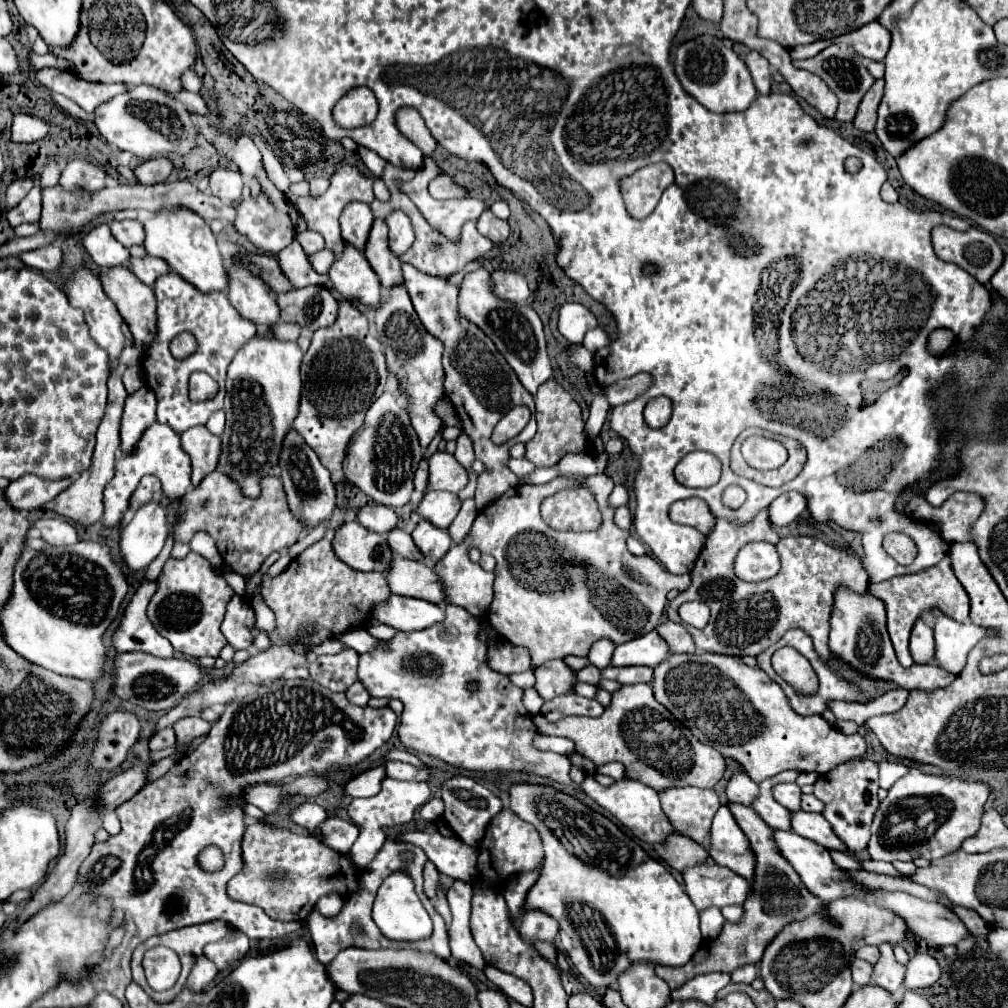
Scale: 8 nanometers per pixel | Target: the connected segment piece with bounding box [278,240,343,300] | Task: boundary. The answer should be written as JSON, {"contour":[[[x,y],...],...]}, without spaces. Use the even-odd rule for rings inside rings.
{"contour":[[[292,240],[290,246],[286,246],[284,250],[278,252],[278,262],[284,270],[284,274],[288,276],[288,280],[294,284],[294,288],[304,288],[306,286],[324,286],[326,290],[330,290],[334,294],[336,300],[342,300],[343,297],[338,294],[338,290],[334,290],[328,284],[328,276],[326,274],[318,274],[310,260],[308,254],[302,250],[298,240]]]}

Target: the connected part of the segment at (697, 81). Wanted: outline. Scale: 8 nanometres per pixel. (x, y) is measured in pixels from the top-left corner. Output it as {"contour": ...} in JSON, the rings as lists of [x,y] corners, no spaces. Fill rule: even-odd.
{"contour":[[[702,34],[680,46],[674,46],[672,64],[682,88],[710,112],[742,112],[754,102],[758,94],[744,60],[740,60],[734,50],[726,48],[716,36]]]}

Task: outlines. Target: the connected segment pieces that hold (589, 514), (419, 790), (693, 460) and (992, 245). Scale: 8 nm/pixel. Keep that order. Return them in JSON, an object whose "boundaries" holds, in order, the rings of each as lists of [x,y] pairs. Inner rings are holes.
{"boundaries":[[[[582,484],[548,496],[540,506],[540,514],[556,530],[598,530],[602,522],[594,492]]],[[[384,778],[382,790],[376,796],[370,798],[354,799],[348,807],[348,814],[356,826],[362,826],[364,830],[376,830],[376,828],[400,828],[408,824],[414,818],[414,812],[430,800],[430,788],[426,782],[404,782],[404,780],[392,780]]],[[[690,452],[676,466],[676,482],[688,488],[708,488],[720,480],[720,460],[710,452]]],[[[936,226],[932,230],[932,246],[934,246],[934,252],[938,254],[938,258],[952,262],[952,264],[958,264],[968,274],[972,274],[980,284],[990,282],[990,278],[996,274],[996,270],[1004,262],[1004,252],[998,246],[996,238],[980,228],[970,228],[968,232],[958,232],[948,226]]]]}

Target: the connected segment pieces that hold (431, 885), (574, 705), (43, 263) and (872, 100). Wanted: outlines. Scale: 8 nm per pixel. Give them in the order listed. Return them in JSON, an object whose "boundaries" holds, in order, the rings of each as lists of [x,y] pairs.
{"boundaries":[[[[428,862],[424,868],[424,892],[430,900],[436,898],[438,886],[440,886],[440,872],[436,870],[436,866],[432,862]]],[[[566,694],[566,696],[558,696],[554,700],[544,702],[542,706],[542,714],[546,716],[548,722],[556,722],[560,718],[566,716],[602,716],[604,706],[598,704],[596,700],[578,696],[578,694]]],[[[58,244],[46,246],[46,248],[38,248],[38,250],[30,250],[30,252],[22,252],[18,254],[18,258],[36,270],[58,270],[60,262],[62,262],[62,250]]],[[[876,80],[872,84],[872,88],[866,92],[866,96],[862,98],[858,114],[856,114],[854,122],[852,122],[858,130],[862,130],[862,132],[872,132],[874,130],[876,110],[878,110],[880,98],[882,98],[882,90],[884,90],[884,80]]]]}

